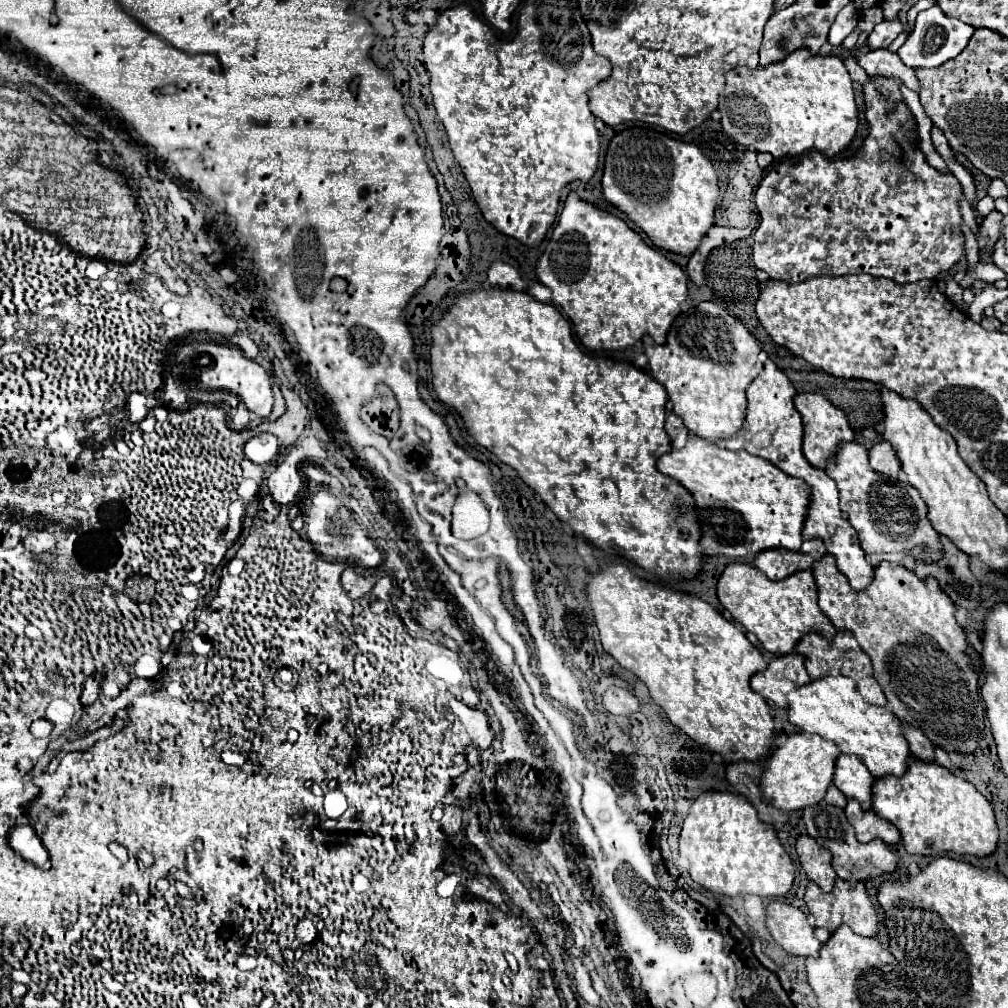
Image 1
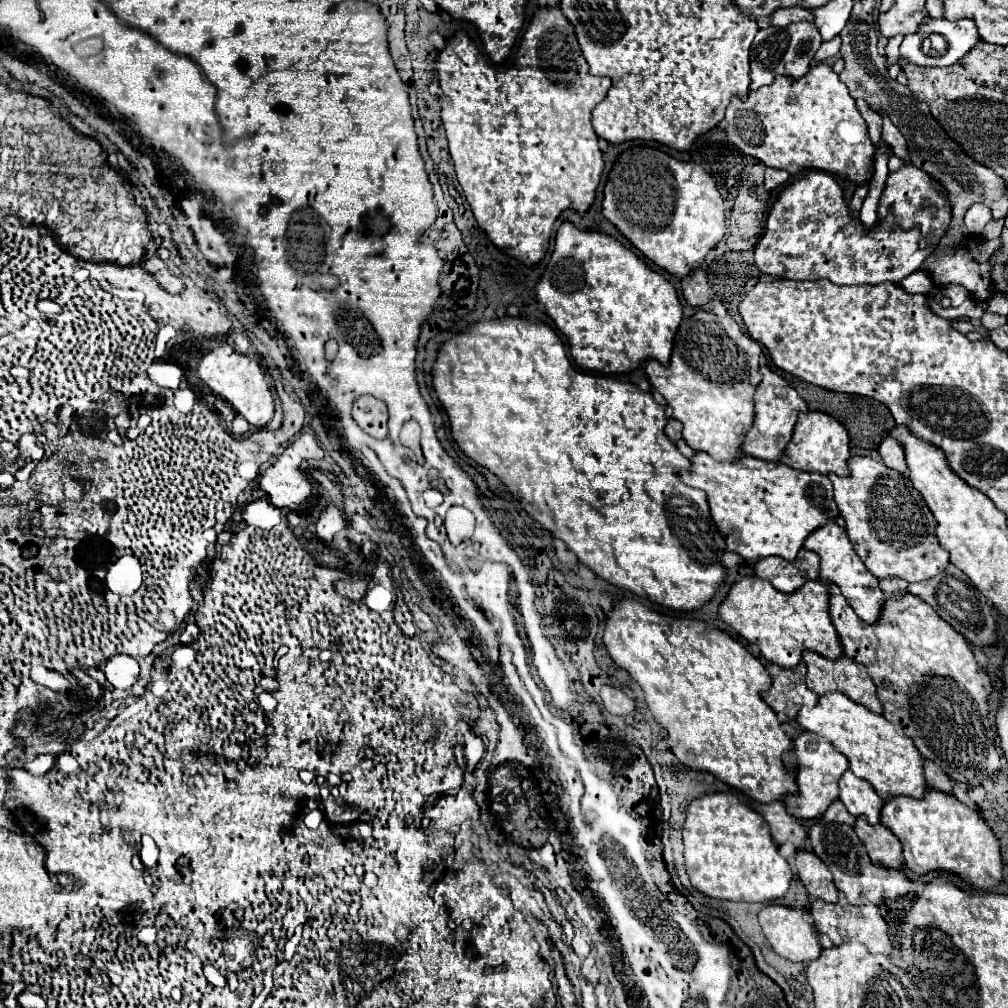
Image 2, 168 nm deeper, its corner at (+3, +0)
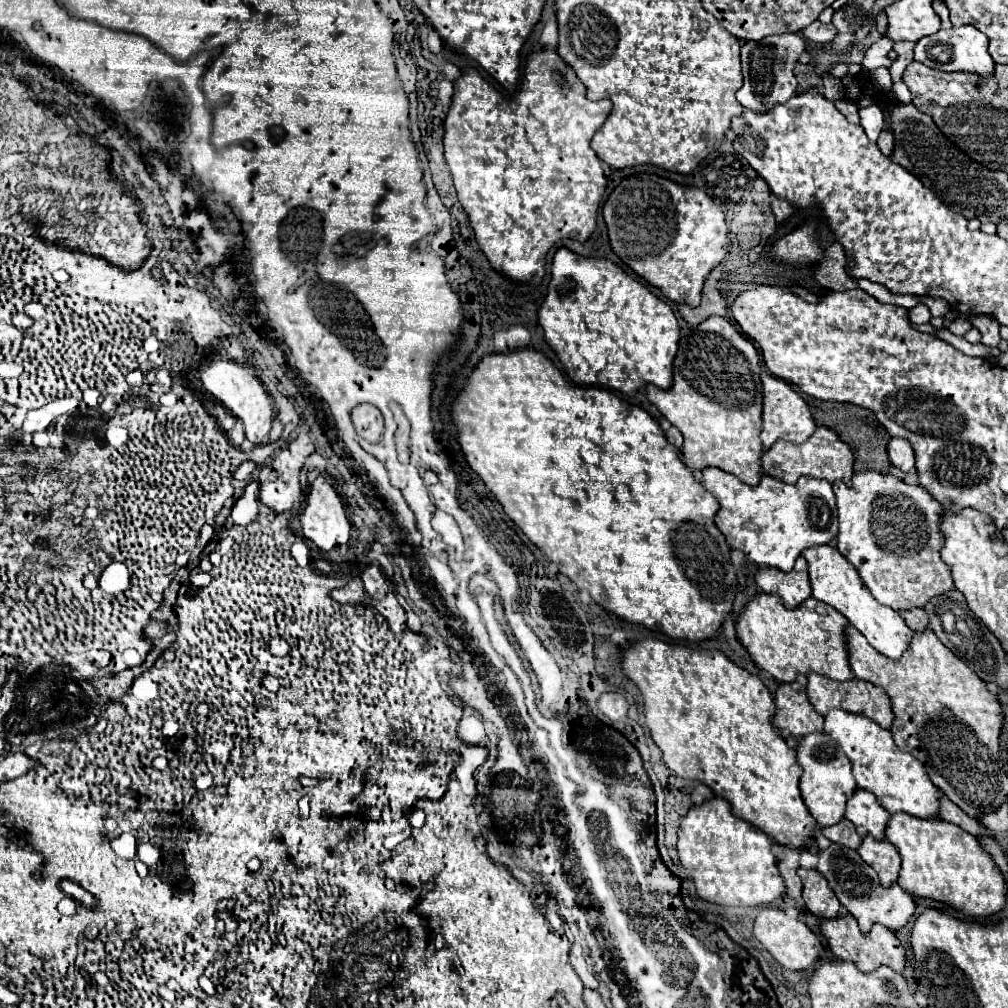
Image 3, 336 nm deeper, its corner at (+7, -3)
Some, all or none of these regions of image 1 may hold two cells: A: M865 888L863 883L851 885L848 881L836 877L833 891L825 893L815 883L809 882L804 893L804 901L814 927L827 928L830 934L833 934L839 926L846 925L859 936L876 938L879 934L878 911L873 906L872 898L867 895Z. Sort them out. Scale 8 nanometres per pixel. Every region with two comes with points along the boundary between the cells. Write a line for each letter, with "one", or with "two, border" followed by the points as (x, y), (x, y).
A: one

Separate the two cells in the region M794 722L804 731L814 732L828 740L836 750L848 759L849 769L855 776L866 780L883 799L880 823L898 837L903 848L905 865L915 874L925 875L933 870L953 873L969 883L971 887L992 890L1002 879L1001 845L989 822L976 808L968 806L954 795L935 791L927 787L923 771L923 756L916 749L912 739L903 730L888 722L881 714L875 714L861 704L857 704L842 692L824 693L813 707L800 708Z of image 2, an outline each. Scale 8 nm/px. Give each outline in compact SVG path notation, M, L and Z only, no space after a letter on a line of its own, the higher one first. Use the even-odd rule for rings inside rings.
M842 692L824 693L813 707L800 708L794 722L804 731L814 732L828 740L836 750L848 759L849 769L855 776L866 780L882 799L891 796L910 796L920 799L927 791L924 778L923 756L912 739L903 730L888 722L881 714L875 714L857 704Z
M927 787L920 799L904 795L883 799L880 823L898 837L905 865L915 874L933 870L953 873L971 887L983 890L992 890L1002 879L1000 841L983 814L968 808L954 795Z

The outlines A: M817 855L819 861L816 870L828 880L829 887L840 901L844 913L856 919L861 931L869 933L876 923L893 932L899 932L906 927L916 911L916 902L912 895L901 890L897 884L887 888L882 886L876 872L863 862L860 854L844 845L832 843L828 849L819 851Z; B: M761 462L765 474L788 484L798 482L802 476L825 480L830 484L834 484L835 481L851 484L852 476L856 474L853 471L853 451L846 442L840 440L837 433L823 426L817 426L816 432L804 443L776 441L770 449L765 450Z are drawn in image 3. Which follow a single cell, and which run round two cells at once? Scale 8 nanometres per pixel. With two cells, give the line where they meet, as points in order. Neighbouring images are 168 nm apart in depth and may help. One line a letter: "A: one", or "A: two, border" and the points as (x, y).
A: one
B: one

